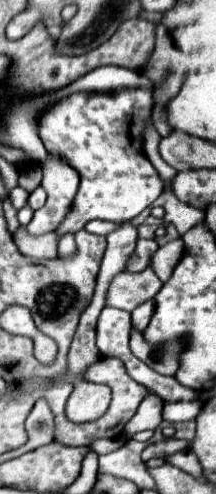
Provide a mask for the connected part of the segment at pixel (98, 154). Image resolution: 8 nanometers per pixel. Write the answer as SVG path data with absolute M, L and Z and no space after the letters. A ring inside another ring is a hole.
M125 89L125 91L115 91L115 93L75 93L69 99L51 107L41 117L39 133L47 151L57 153L65 161L69 161L81 177L79 191L73 199L71 211L55 229L59 239L67 233L81 231L83 225L91 219L105 219L113 223L131 221L161 195L163 181L159 173L155 171L155 167L149 163L147 155L143 153L143 129L145 129L145 121L151 115L153 105L155 105L153 91L149 89Z

